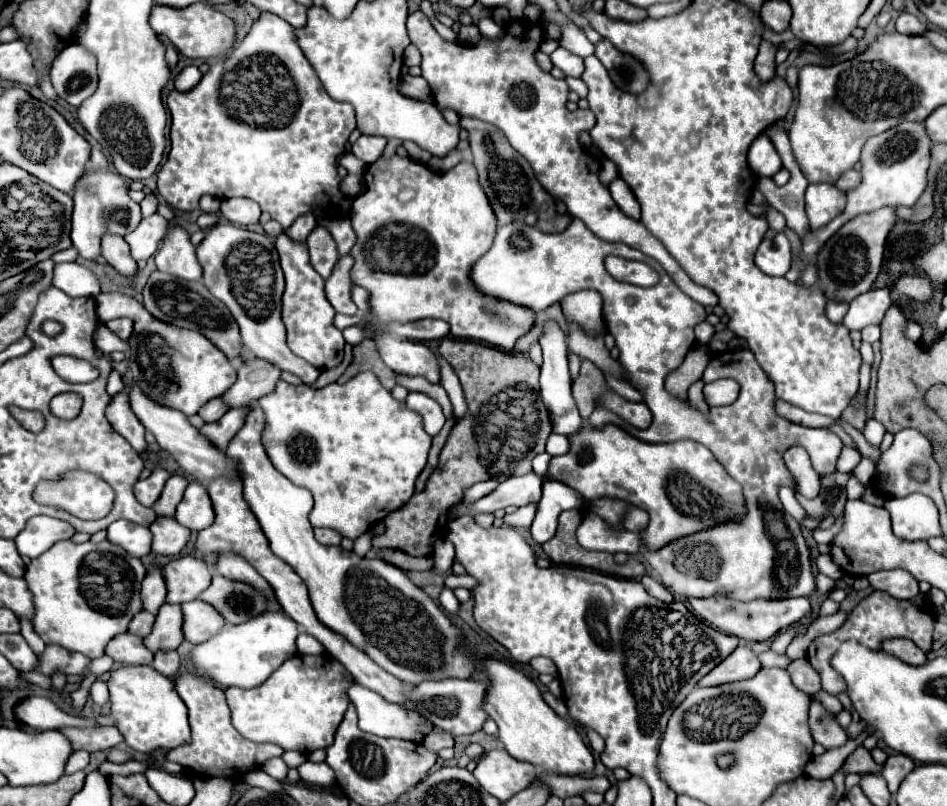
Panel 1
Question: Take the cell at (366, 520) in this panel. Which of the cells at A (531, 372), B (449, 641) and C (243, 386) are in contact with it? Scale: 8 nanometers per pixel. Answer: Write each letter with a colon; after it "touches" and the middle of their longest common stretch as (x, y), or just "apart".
A: touches (398, 507)
B: touches (279, 470)
C: touches (272, 391)

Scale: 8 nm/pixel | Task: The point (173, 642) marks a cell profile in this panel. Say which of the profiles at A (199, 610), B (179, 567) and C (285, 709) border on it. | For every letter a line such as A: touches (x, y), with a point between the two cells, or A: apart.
A: touches (184, 621)
B: touches (173, 603)
C: apart

